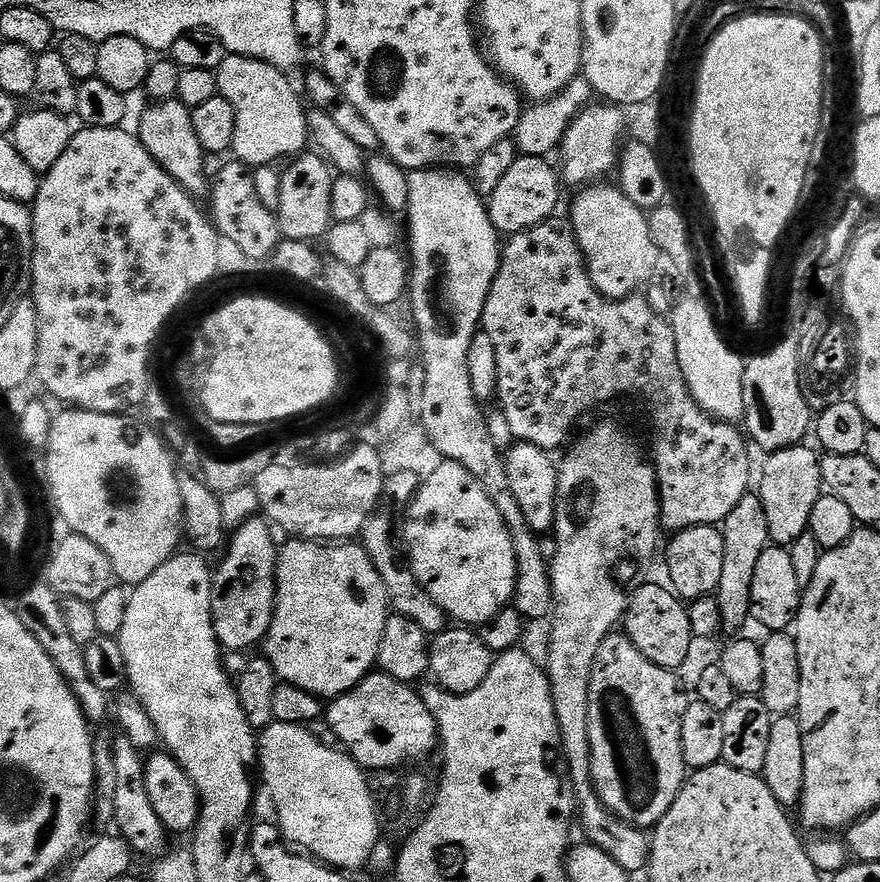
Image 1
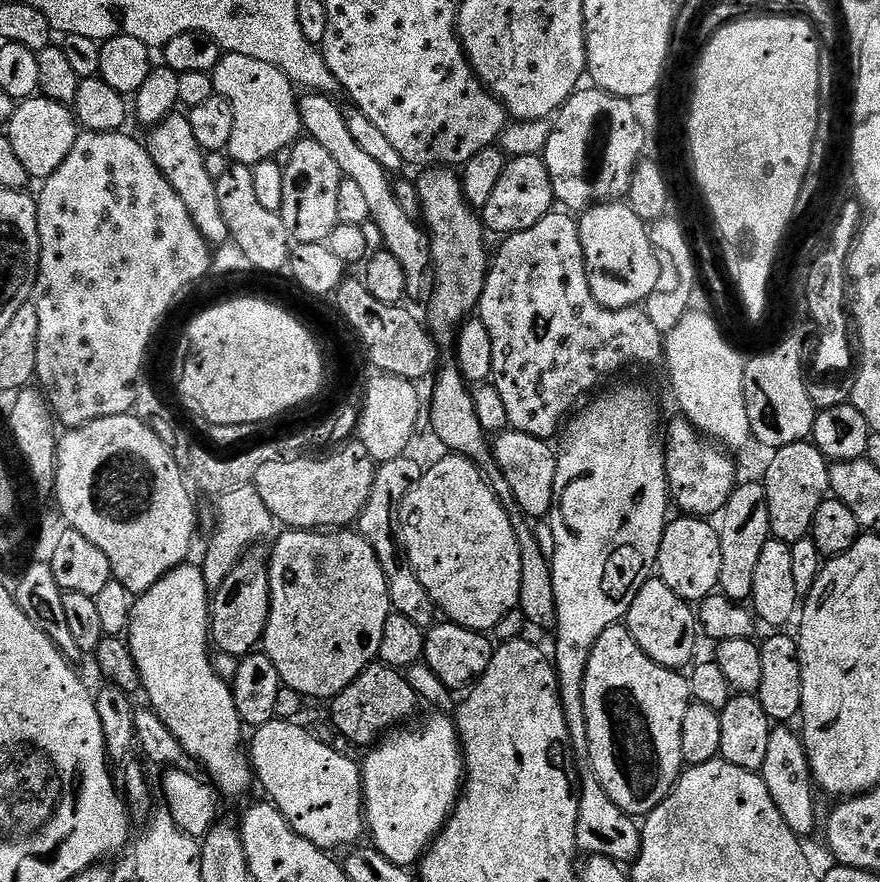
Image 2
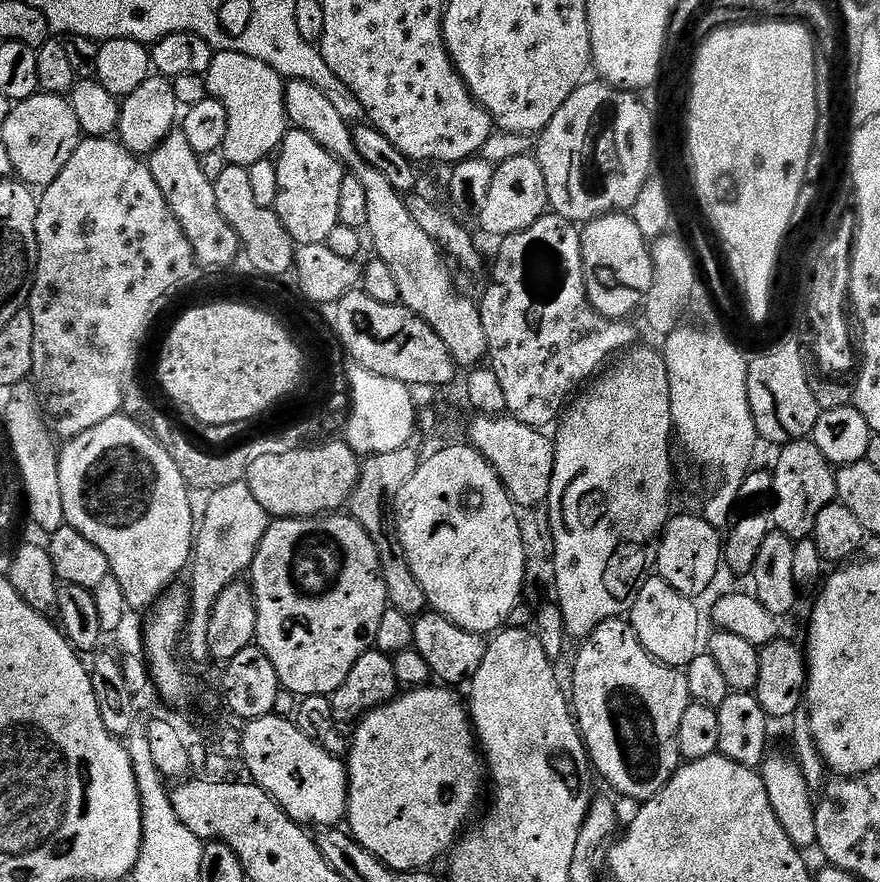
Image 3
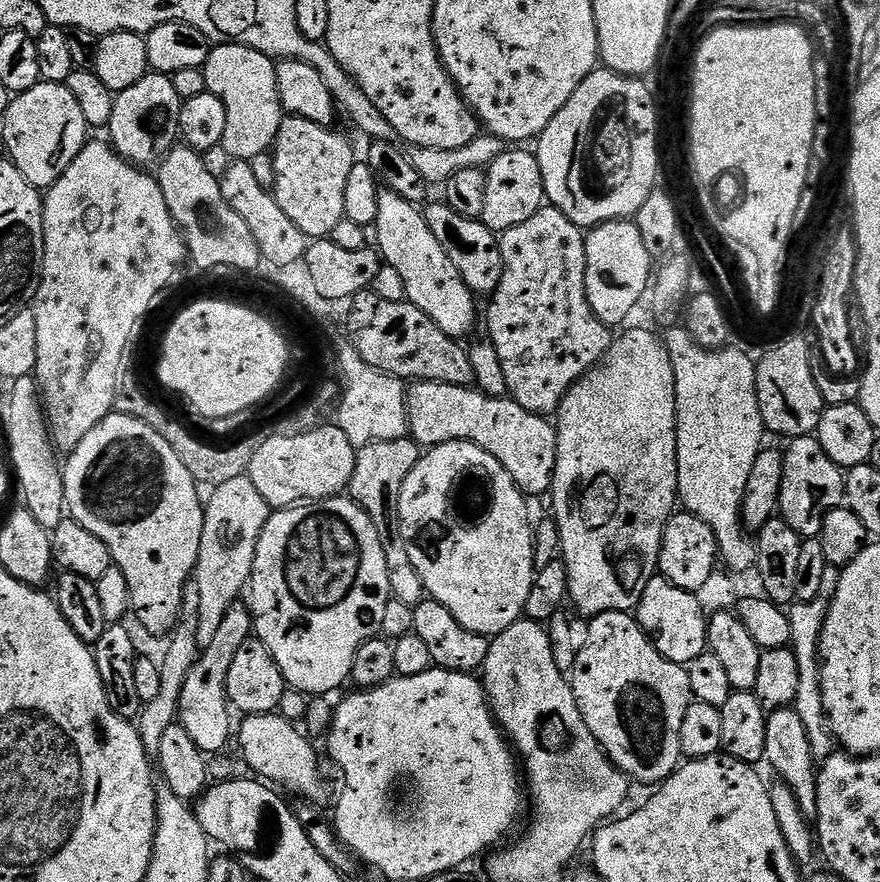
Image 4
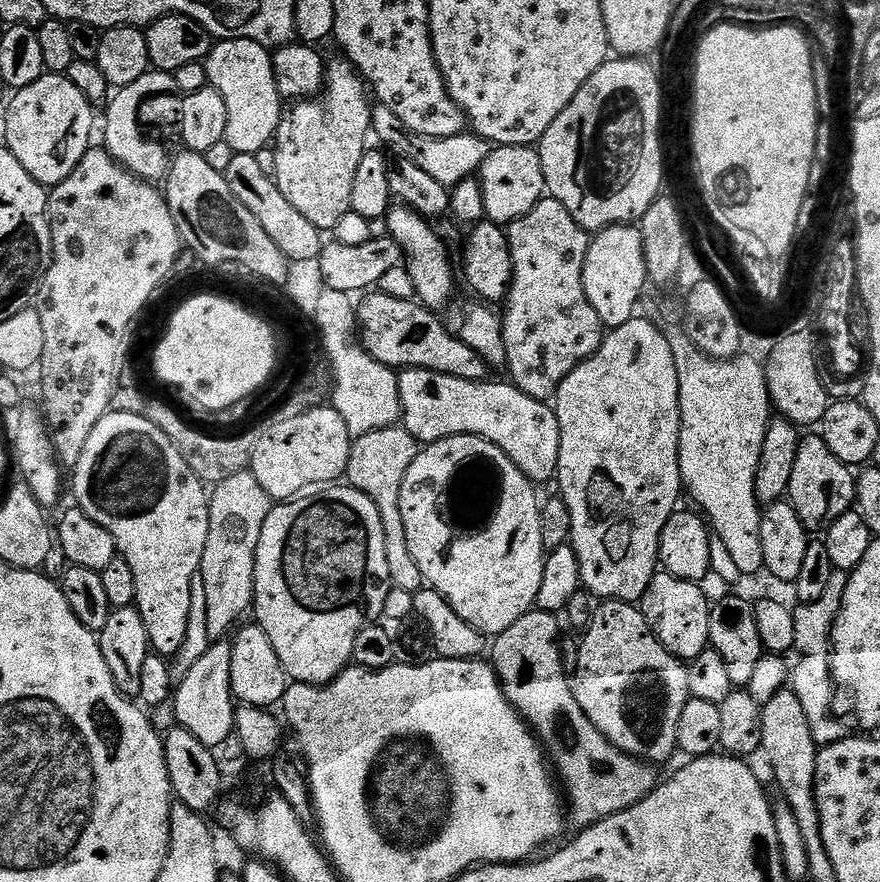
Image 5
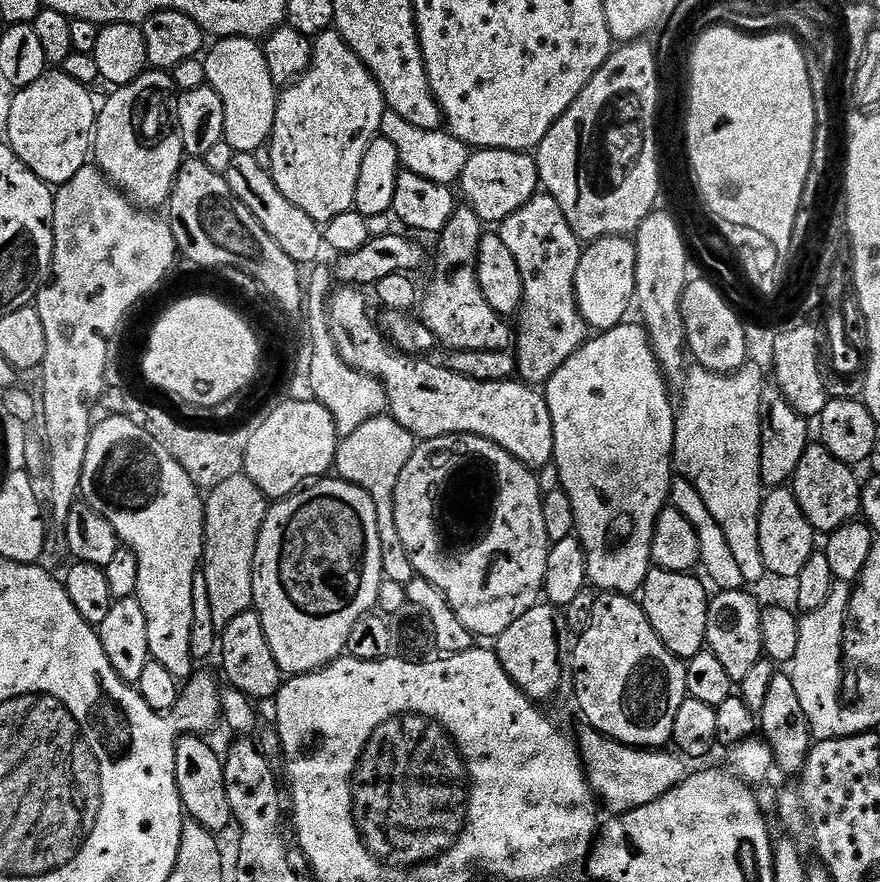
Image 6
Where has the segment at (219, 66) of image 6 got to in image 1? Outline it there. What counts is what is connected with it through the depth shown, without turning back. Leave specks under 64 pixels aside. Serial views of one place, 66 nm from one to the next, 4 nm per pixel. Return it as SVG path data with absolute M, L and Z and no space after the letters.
M228 54L225 55L222 66L216 69L215 74L217 93L224 96L230 102L230 106L234 106L236 125L234 126L232 152L239 163L249 166L276 164L279 160L287 161L289 158L301 155L307 149L304 147L309 147L310 137L305 105L302 100L302 105L300 105L300 100L296 97L291 82L288 81L289 77L280 69L261 60Z

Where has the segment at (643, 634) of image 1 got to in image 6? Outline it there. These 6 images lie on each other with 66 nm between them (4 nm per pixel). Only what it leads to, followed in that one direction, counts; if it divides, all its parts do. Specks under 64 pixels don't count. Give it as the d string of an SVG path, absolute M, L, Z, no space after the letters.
M653 566L648 570L642 589L642 607L646 618L650 618L650 626L654 626L666 650L685 662L693 660L706 648L706 614L710 592L704 589L705 581L701 580L696 574L671 572Z

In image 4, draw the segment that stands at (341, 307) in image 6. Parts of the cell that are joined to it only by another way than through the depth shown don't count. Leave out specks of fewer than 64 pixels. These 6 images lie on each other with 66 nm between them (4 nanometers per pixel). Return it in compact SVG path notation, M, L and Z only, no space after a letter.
M433 380L413 383L407 389L408 426L411 439L425 449L451 440L469 440L482 446L502 466L524 495L535 498L551 493L556 469L556 430L551 419L534 414L511 398L487 396L485 392L469 386L439 384Z

